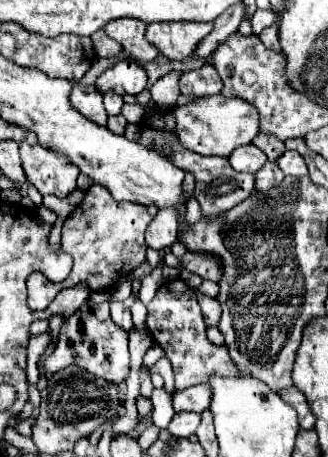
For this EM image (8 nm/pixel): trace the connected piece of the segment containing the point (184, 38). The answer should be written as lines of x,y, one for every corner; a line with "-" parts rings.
157,22
157,24
149,24
145,38
159,48
159,52
169,58
169,60
183,60
195,54
195,46
199,46
199,42
211,32
213,24
207,22

